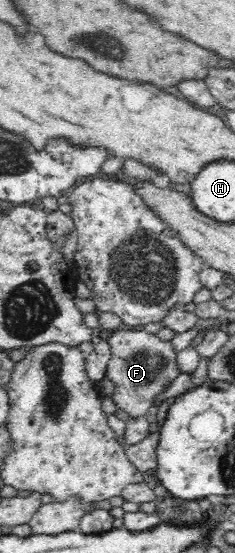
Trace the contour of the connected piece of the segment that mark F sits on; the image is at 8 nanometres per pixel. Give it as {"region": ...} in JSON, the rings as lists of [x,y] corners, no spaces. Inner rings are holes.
{"region":[[[125,328],[113,332],[108,338],[112,349],[111,359],[105,374],[114,384],[112,400],[118,408],[131,417],[139,417],[153,406],[156,396],[164,392],[179,376],[176,367],[176,350],[170,342],[162,342],[154,333],[140,328]]]}

